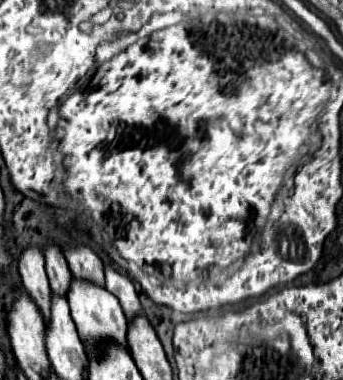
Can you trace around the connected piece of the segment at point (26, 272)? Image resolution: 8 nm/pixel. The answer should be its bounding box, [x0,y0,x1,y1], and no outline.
[18,245,50,319]

